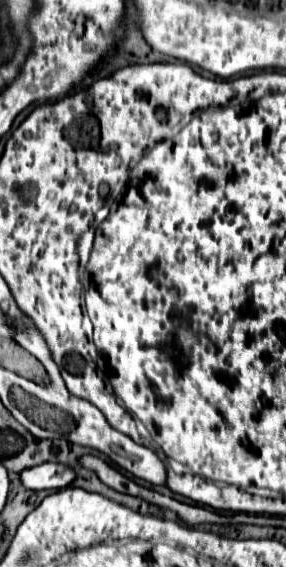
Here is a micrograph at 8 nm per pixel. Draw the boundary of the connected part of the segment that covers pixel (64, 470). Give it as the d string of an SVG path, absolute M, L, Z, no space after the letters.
M46 462L34 468L26 468L20 474L20 482L28 490L58 490L64 486L70 486L74 480L74 470L64 464Z

